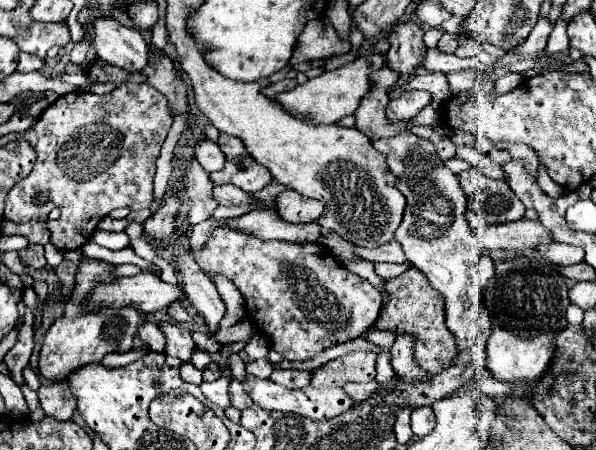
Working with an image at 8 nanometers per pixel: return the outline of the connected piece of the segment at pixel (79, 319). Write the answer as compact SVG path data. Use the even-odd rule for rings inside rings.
M86 260L80 266L78 278L76 278L76 288L72 292L72 298L64 306L64 316L58 318L52 328L48 330L44 344L40 348L40 360L38 360L38 372L46 380L66 380L74 370L88 366L92 362L100 362L106 354L110 352L128 352L134 346L134 330L136 326L130 326L120 314L120 310L98 310L98 312L84 312L82 302L90 294L90 290L104 280L114 280L112 276L112 264L100 262L100 260Z

